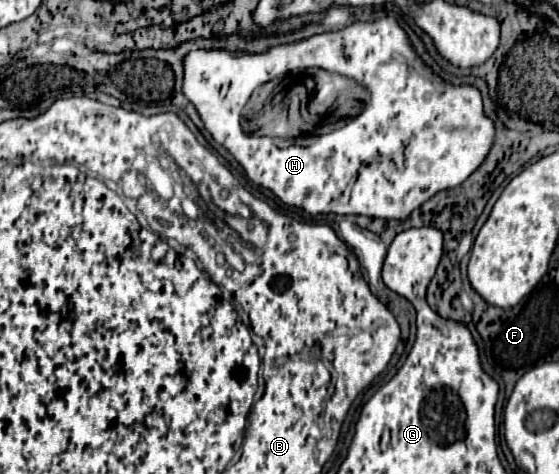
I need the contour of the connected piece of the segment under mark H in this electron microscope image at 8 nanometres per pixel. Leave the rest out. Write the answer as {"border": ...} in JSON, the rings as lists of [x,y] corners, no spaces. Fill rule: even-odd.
{"border":[[[383,17],[369,23],[353,23],[339,33],[313,35],[311,39],[285,47],[275,47],[261,55],[199,49],[185,57],[183,67],[183,93],[197,107],[205,129],[213,135],[213,139],[237,159],[237,163],[245,169],[247,177],[253,183],[271,189],[283,203],[301,207],[311,215],[337,213],[407,219],[413,209],[431,199],[435,193],[463,183],[485,161],[493,145],[493,121],[487,119],[483,113],[481,93],[471,85],[451,87],[429,67],[423,65],[411,49],[409,37],[397,25],[395,17]],[[309,67],[319,67],[359,81],[369,89],[370,103],[345,127],[327,135],[281,139],[243,133],[240,123],[242,111],[251,93],[259,85],[273,81],[279,75],[299,73]]]}

